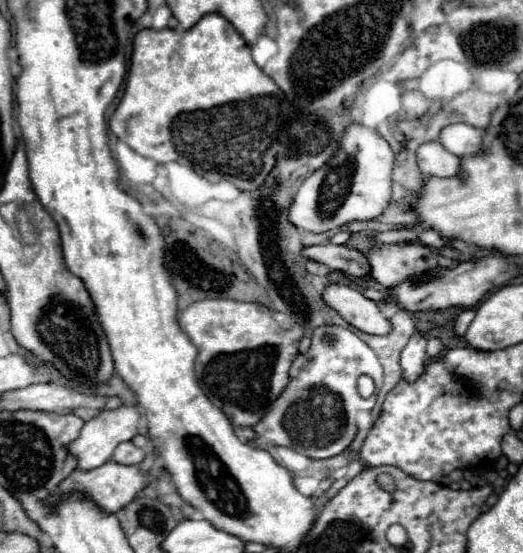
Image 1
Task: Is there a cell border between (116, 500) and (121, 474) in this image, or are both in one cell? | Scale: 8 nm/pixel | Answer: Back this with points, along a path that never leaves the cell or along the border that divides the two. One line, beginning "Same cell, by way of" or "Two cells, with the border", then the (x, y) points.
Same cell, by way of (119, 495)

